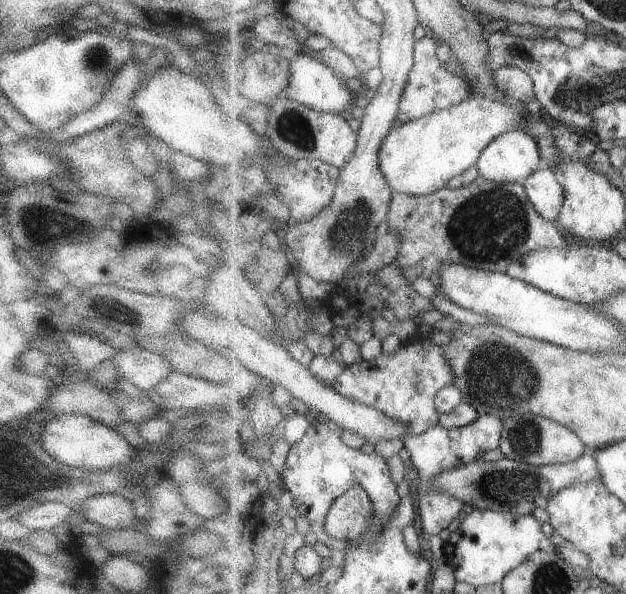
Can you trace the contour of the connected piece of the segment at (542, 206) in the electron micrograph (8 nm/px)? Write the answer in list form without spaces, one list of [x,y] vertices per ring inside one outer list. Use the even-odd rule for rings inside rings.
[[[551,168],[538,169],[529,178],[521,179],[531,203],[547,221],[557,222],[567,203],[567,188]]]

